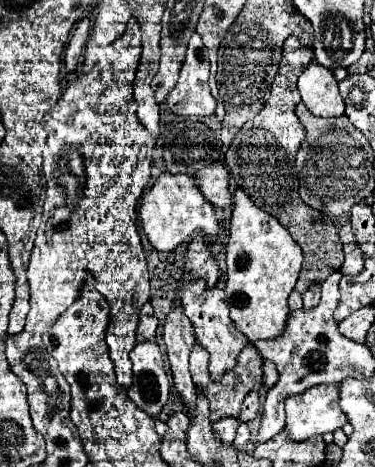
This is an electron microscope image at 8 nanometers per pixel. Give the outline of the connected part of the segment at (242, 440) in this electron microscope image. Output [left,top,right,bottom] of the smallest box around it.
[232,423,250,449]

